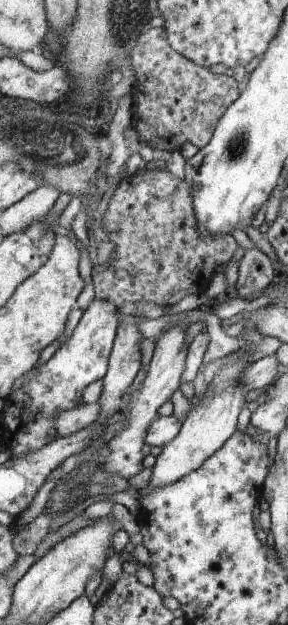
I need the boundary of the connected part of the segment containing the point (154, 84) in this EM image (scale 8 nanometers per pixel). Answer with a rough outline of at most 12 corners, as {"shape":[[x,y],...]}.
{"shape":[[164,27],[131,53],[131,126],[172,151],[212,140],[237,80],[171,46]]}

